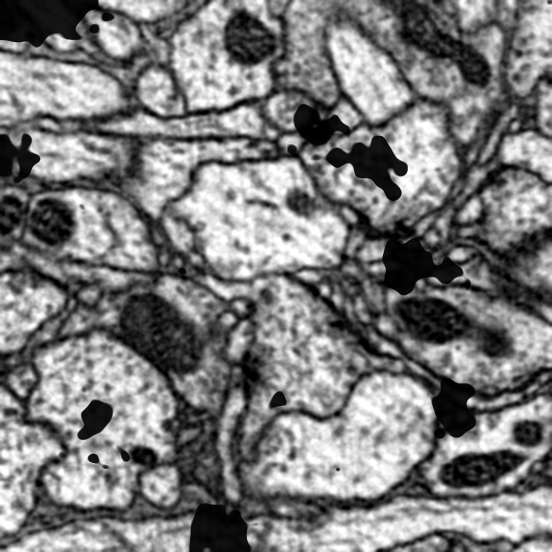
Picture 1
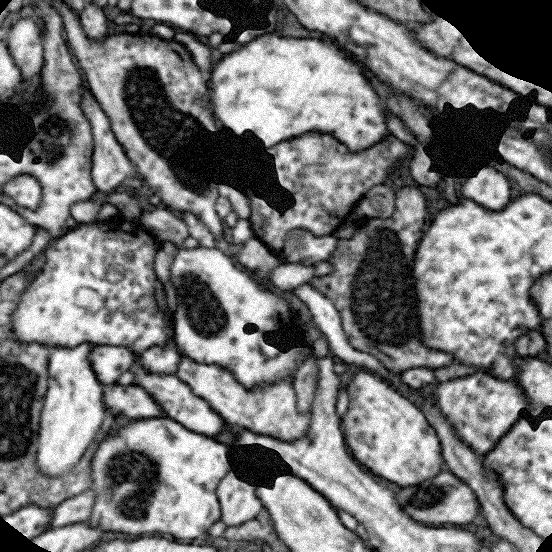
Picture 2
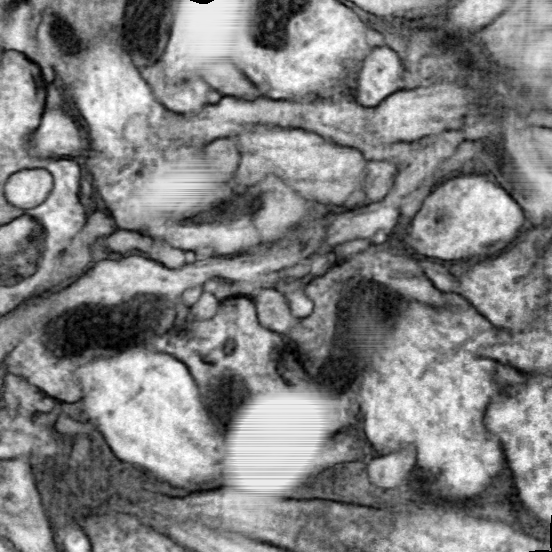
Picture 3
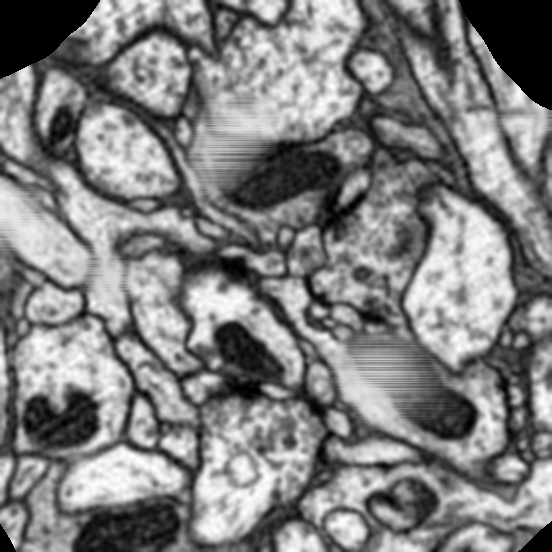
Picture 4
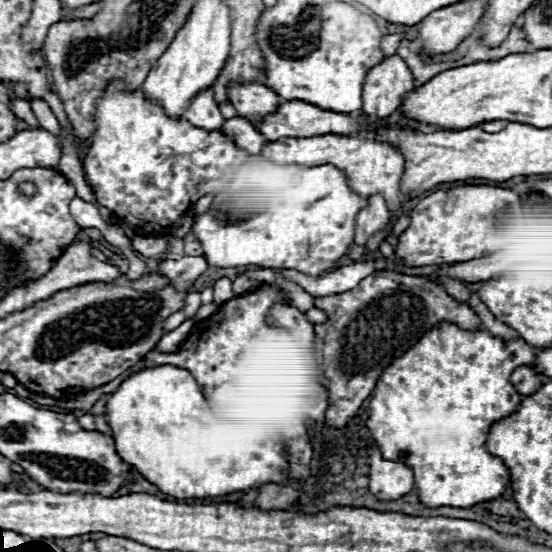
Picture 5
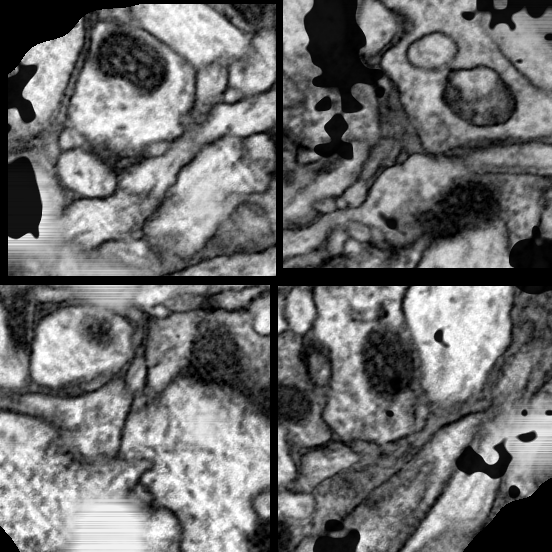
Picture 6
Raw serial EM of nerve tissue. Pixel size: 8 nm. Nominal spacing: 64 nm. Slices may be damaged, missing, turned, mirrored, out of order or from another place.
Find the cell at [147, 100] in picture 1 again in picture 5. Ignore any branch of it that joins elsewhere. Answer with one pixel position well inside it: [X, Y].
[385, 85]

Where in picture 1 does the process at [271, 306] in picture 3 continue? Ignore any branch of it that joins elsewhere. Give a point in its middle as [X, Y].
[241, 336]

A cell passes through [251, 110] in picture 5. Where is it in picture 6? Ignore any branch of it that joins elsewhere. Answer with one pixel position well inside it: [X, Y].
[213, 80]

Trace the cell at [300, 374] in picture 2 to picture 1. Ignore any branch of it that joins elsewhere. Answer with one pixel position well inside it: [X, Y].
[179, 236]

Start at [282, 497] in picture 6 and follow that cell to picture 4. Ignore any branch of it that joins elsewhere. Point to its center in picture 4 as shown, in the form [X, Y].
[371, 69]

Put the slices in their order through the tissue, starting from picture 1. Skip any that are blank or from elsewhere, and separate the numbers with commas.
1, 5, 2, 4, 3, 6

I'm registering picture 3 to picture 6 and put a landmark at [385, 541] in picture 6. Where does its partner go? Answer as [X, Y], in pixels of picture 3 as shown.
[335, 547]

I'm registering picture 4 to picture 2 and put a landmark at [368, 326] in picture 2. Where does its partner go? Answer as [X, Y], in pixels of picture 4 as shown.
[231, 181]

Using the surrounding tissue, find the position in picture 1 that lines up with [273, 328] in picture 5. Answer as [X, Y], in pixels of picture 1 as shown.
[278, 328]

